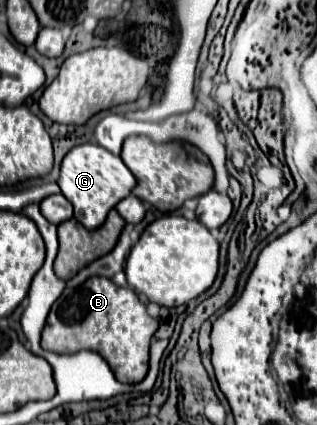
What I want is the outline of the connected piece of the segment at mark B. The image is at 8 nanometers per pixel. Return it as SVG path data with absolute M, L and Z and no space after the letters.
M93 276L79 288L65 288L57 298L47 316L41 346L59 354L95 350L107 358L107 364L121 382L137 384L147 374L149 342L157 332L157 326L159 322L147 314L145 304L131 288L121 288L109 278Z

